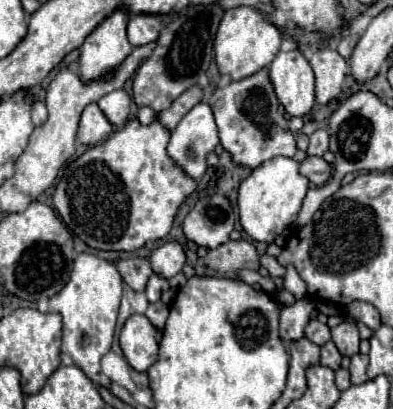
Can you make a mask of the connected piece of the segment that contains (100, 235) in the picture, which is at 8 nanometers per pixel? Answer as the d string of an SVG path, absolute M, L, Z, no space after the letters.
M138 120L126 122L124 128L116 130L106 142L90 148L80 158L70 162L56 184L52 204L58 210L64 224L90 248L96 250L116 250L134 252L146 242L160 240L168 236L180 204L196 190L196 180L184 176L184 172L174 166L166 146L170 132L154 120L150 126L142 126Z

